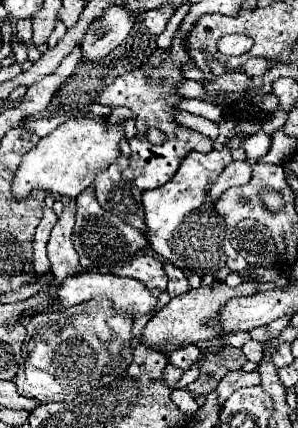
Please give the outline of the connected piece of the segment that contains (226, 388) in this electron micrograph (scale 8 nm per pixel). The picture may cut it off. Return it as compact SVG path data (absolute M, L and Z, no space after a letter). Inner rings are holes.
M238 370L238 372L228 374L228 376L216 386L218 408L222 406L224 400L228 400L228 396L230 396L234 390L238 390L238 388L242 388L242 386L256 386L256 384L260 384L258 372L242 372L242 370Z

